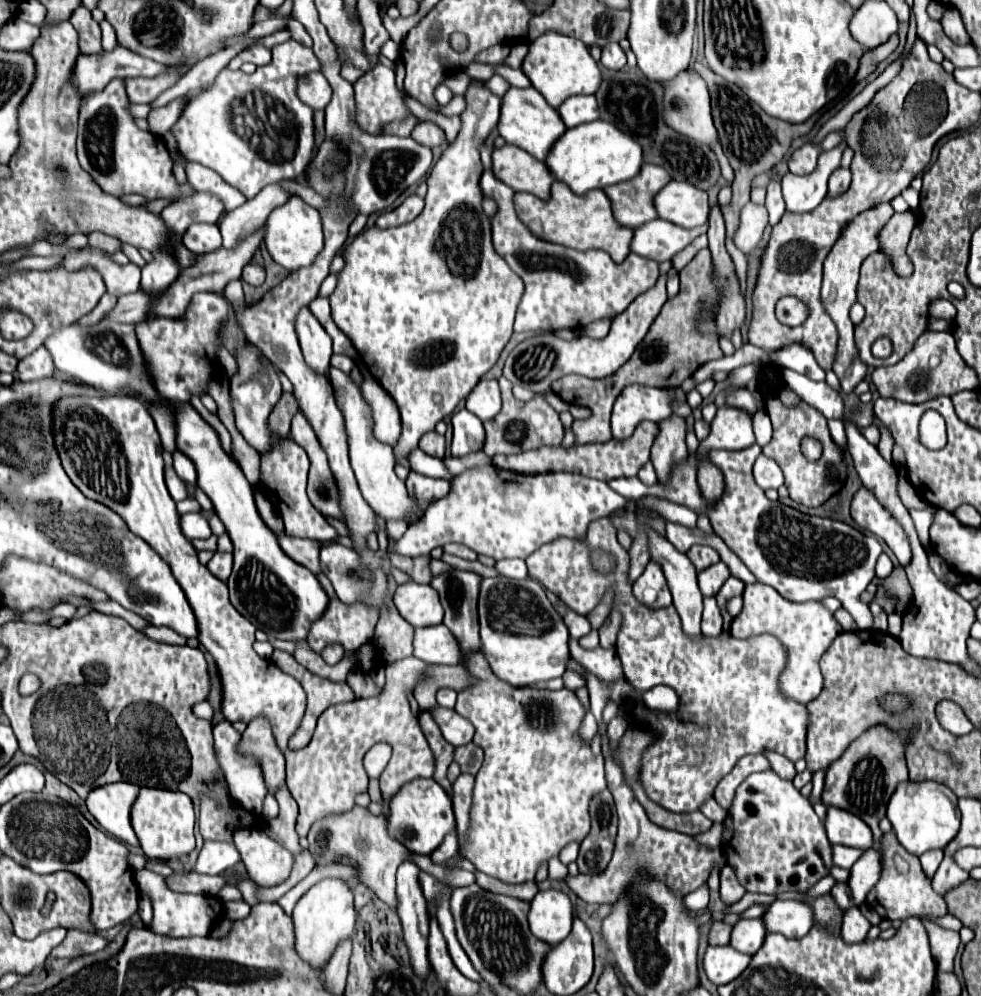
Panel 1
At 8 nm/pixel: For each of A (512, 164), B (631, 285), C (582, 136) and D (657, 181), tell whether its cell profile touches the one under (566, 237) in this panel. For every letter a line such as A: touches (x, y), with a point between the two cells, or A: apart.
A: touches (538, 196)
B: touches (563, 244)
C: touches (573, 191)
D: touches (614, 212)

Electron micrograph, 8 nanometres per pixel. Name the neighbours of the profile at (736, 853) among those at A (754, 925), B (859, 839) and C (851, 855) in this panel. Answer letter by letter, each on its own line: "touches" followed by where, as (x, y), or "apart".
A: apart
B: touches (825, 832)
C: touches (831, 854)

